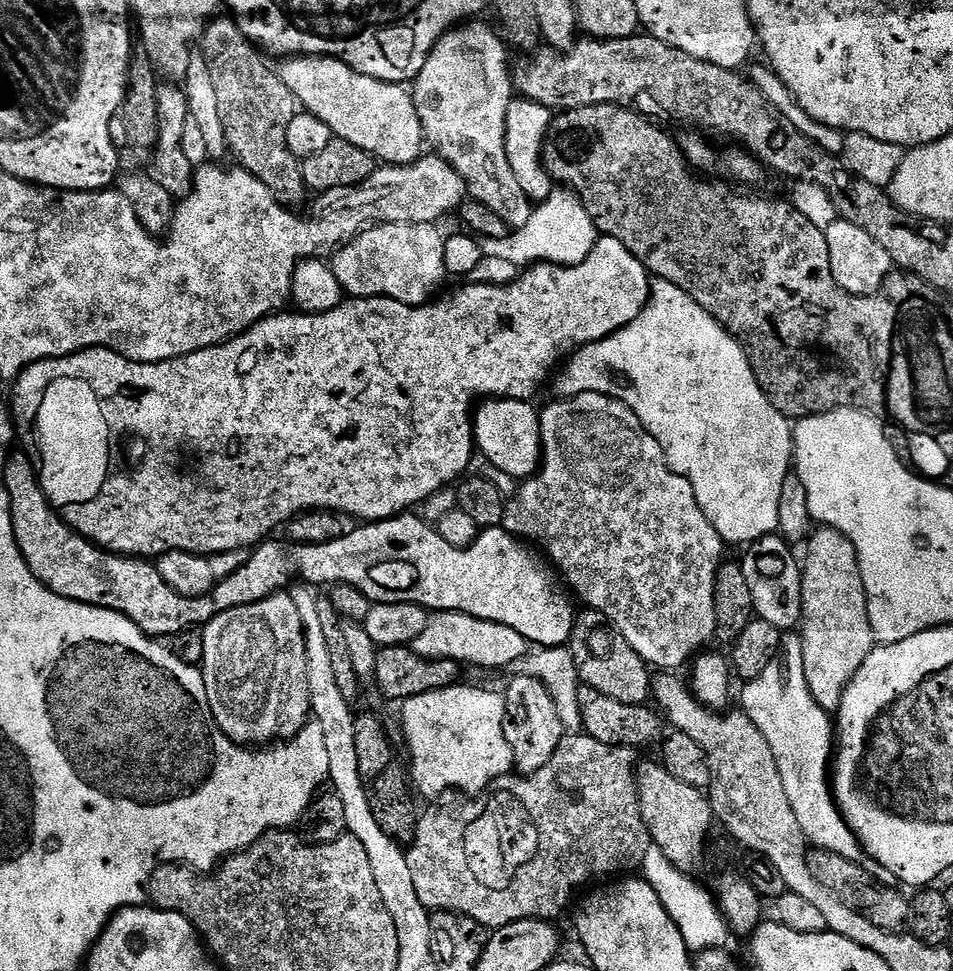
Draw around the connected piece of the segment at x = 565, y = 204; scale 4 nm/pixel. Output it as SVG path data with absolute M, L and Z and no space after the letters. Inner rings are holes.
M557 187L545 200L539 201L532 209L530 222L526 226L515 229L502 238L483 238L479 241L483 259L478 262L470 275L474 284L509 284L515 280L518 270L527 269L533 264L580 264L594 250L598 233L590 214L586 214L586 206L576 197L576 193L563 187Z

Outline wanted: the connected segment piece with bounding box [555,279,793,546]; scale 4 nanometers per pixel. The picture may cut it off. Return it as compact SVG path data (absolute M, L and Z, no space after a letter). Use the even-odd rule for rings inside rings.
M653 279L646 306L634 322L598 342L577 348L559 372L555 377L557 397L597 392L621 400L636 415L658 446L662 446L668 465L694 486L694 498L698 498L702 514L718 530L725 545L751 546L777 531L782 482L793 471L789 417L768 401L735 336L681 288Z

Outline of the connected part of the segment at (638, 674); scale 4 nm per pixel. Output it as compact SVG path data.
M595 610L583 611L576 612L570 641L581 685L598 690L598 694L606 694L606 698L615 698L617 702L626 702L630 706L648 704L653 695L654 679L649 665L644 663L643 658L632 649L630 642L622 638L622 634L602 613Z

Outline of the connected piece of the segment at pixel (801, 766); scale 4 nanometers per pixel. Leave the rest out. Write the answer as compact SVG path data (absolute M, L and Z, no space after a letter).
M785 635L774 662L766 666L762 675L747 681L743 687L744 693L740 696L744 703L742 711L753 720L774 752L778 770L782 774L782 786L786 786L786 798L790 798L794 818L798 818L798 826L802 826L805 840L809 845L842 854L842 858L850 858L850 862L860 864L866 874L878 878L882 886L897 887L894 874L890 874L886 866L865 853L840 809L836 807L830 783L830 761L834 756L834 720L822 706L818 706L818 702L814 702L814 694L810 694L799 635Z

